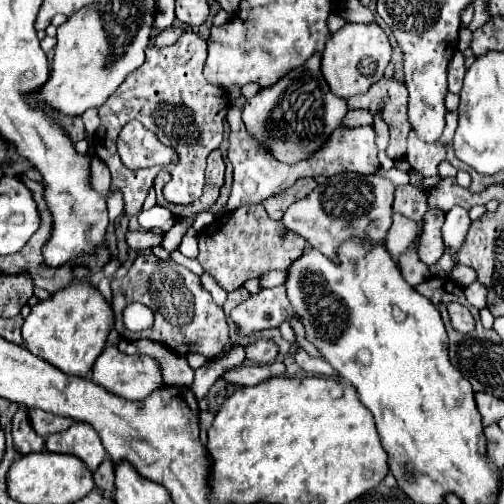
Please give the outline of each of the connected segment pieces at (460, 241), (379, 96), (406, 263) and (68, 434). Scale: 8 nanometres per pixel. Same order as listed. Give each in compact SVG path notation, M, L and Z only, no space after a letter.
M454 207L452 211L446 213L446 221L442 225L442 241L444 241L444 251L448 255L456 257L456 253L464 245L468 227L470 227L470 217L466 209Z
M394 77L378 81L366 95L354 95L348 99L348 109L366 109L372 115L380 115L390 127L388 157L392 161L406 157L406 137L410 133L410 123L406 117L408 91L406 85Z
M420 235L417 239L417 246L411 247L398 257L398 265L406 282L415 287L431 277L428 267L418 257L418 245Z
M72 423L68 431L48 435L46 451L74 455L84 461L90 471L94 471L106 459L106 449L100 435L88 423Z

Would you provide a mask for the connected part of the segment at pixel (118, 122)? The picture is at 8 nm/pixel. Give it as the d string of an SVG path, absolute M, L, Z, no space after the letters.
M186 31L174 45L170 47L154 47L150 45L146 49L146 61L142 67L132 71L122 87L106 103L100 107L100 129L98 129L98 147L96 155L106 163L106 167L112 173L112 185L110 193L120 191L124 195L124 213L126 215L138 215L142 211L142 203L146 199L148 189L152 187L154 177L165 168L162 166L150 167L150 169L128 169L116 151L116 139L120 129L132 121L138 119L146 129L156 133L156 137L178 149L178 163L168 167L172 181L164 187L164 197L172 205L190 205L202 195L204 187L204 169L206 169L206 157L220 147L224 137L224 119L230 109L228 95L222 87L210 85L204 75L202 67L206 61L206 41L202 41L196 33Z

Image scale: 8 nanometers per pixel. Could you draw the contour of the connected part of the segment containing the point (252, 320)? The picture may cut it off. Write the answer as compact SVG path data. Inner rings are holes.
M284 285L262 289L262 293L252 295L230 313L240 327L240 335L250 335L252 331L262 331L268 327L280 327L288 315L296 317L296 311L288 301Z

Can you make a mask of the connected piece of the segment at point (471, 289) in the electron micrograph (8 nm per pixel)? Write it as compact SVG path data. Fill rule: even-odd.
M478 281L470 283L470 285L464 289L464 293L466 293L468 303L474 305L476 309L482 309L482 307L486 305L486 287L482 287Z

